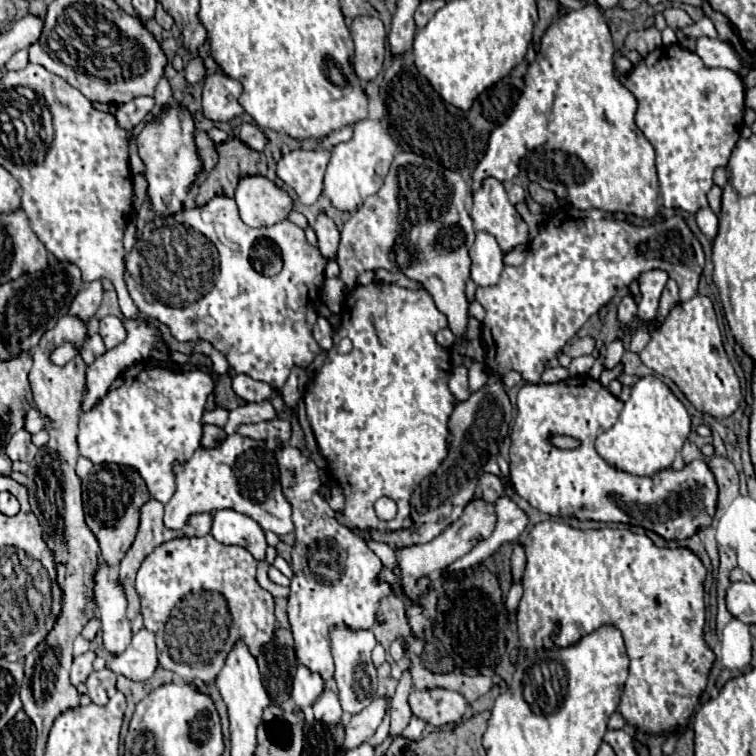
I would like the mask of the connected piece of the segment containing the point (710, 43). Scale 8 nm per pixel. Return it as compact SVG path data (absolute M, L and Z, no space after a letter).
M699 37L695 43L695 53L703 59L707 67L727 67L739 73L739 57L733 51L731 45L719 41L719 39L709 39L709 37Z

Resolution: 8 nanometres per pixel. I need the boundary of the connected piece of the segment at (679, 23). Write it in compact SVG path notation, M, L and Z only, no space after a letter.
M667 7L667 9L663 11L663 15L665 15L665 21L667 21L667 25L669 25L671 29L681 29L681 27L685 27L685 25L691 25L691 23L693 23L693 21L691 21L691 17L689 17L683 9Z

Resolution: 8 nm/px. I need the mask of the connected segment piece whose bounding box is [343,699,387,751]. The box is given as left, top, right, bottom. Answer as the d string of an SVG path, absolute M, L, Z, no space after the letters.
M375 699L369 707L365 707L361 713L353 715L349 719L349 723L345 725L345 741L343 741L343 749L355 749L359 745L363 745L379 727L379 723L383 721L383 715L387 711L387 703L385 699Z

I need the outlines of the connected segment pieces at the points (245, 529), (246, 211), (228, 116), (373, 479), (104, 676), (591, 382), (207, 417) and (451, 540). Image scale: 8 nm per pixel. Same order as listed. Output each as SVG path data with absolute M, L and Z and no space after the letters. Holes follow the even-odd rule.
M215 511L211 535L219 543L245 547L257 561L265 559L265 531L261 531L261 527L247 515L237 511Z
M257 175L243 177L235 191L239 215L249 227L269 227L283 219L293 209L293 201L275 183Z
M207 75L203 85L203 115L211 121L231 121L243 113L239 105L241 83L223 75Z
M371 283L367 287L359 285L351 291L351 295L347 297L345 305L343 305L343 311L341 311L341 331L335 333L333 337L333 349L329 351L327 355L327 361L323 363L321 371L317 373L317 377L305 387L305 393L303 393L303 403L305 403L305 409L307 409L307 419L311 423L311 429L313 429L313 435L317 439L317 447L319 447L319 453L327 459L329 463L329 471L333 475L333 479L337 481L337 485L341 487L343 495L345 495L345 507L341 513L335 513L335 519L349 527L351 531L365 531L365 529L377 529L377 531L395 531L395 529L401 529L403 523L409 519L409 513L411 513L411 505L409 505L409 499L413 495L413 491L419 487L419 483L431 475L439 465L441 461L445 459L447 455L447 435L449 435L449 429L447 429L447 421L449 421L449 415L453 411L453 403L455 403L455 397L453 393L449 391L447 387L447 381L449 381L449 375L453 371L453 365L451 365L451 357L449 357L449 351L445 347L441 347L437 341L435 341L435 335L439 329L445 329L447 327L447 317L435 307L433 303L433 297L425 291L425 289L405 289L405 287L399 287L395 283ZM341 339L351 339L353 343L353 349L351 353L339 353L337 351L337 345ZM379 497L391 497L395 503L397 503L397 517L393 521L379 521L377 515L375 515L375 509L373 509L373 503L379 499Z
M103 668L102 670L99 671L93 671L89 677L91 677L93 673L97 673L97 679L99 679L101 687L103 687L103 689L107 691L107 701L105 701L105 703L101 703L101 705L106 705L111 696L117 692L116 689L117 675L108 668Z
M589 375L569 377L559 383L525 383L517 395L517 419L511 431L511 449L509 449L509 465L511 465L511 483L519 497L527 499L531 507L541 513L561 515L561 517L577 517L577 519L595 519L607 523L631 523L645 529L651 529L665 537L667 541L681 541L697 533L697 529L711 525L717 505L717 483L713 473L705 465L705 461L693 461L683 469L665 469L653 477L635 477L625 471L619 471L607 465L595 451L593 439L613 427L617 415L621 413L623 403L611 395L599 381ZM551 435L567 435L579 441L575 449L559 449L549 439Z
M213 409L213 411L205 411L205 415L201 417L203 423L213 423L217 427L223 427L227 423L227 411L225 409Z
M473 499L463 515L451 523L441 535L437 535L437 539L429 541L427 545L413 545L413 547L405 547L405 549L399 549L397 551L397 559L399 559L399 567L401 567L401 575L395 575L391 569L383 567L381 571L381 579L395 585L397 581L401 583L401 589L405 595L411 595L415 583L429 575L429 573L437 573L441 571L443 567L447 567L449 563L453 563L455 559L463 557L465 553L469 553L481 539L487 539L491 533L493 533L493 527L495 527L495 521L497 521L497 515L495 515L495 505L493 503L487 503L483 499Z

